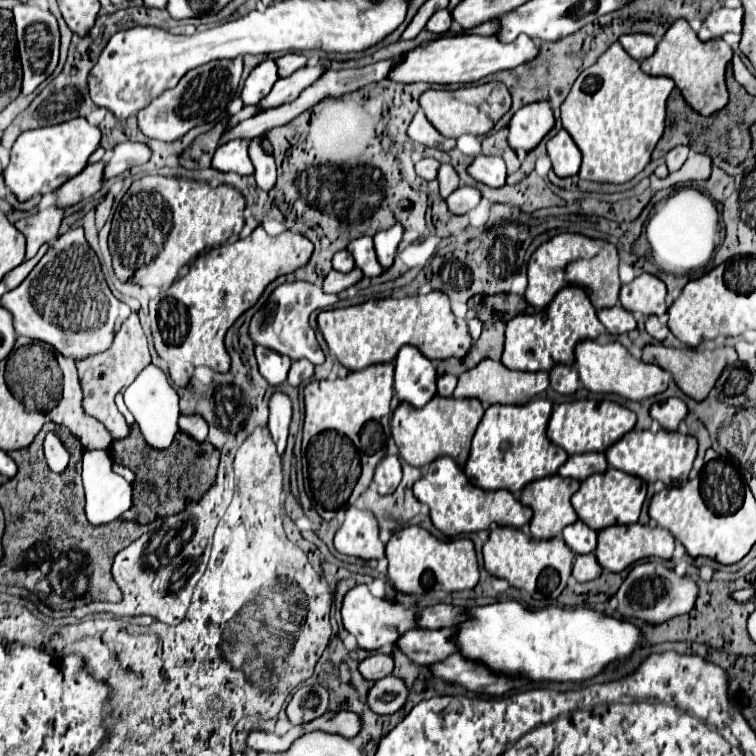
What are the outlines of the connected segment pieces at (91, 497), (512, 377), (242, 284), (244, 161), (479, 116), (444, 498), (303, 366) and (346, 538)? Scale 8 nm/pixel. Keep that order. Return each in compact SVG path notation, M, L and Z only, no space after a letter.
M87 450L83 454L83 484L85 484L85 496L87 496L85 514L87 514L87 520L93 522L93 526L113 522L131 508L131 494L133 494L131 484L119 474L115 474L111 466L113 466L113 460L109 450Z
M483 360L475 368L459 376L459 384L453 392L455 398L479 398L483 404L527 404L533 396L541 394L549 386L547 372L517 372L505 368L501 362Z
M257 226L251 236L237 242L225 242L199 256L191 264L189 272L167 290L167 296L157 308L159 330L167 346L163 360L169 366L175 386L187 386L197 366L209 366L215 372L227 372L231 366L231 358L223 344L227 330L259 300L269 282L281 274L289 274L305 266L311 254L313 244L309 238L295 232L269 236L263 226Z
M231 140L225 146L219 146L213 156L213 168L221 172L253 176L255 166L249 158L249 140Z
M487 82L479 86L467 86L457 90L427 90L421 94L419 104L429 122L447 138L459 138L463 134L483 136L497 120L511 108L511 94L503 82Z
M449 456L437 458L433 464L429 464L427 474L413 484L413 494L419 502L431 508L433 526L447 536L489 530L491 524L521 528L533 516L533 510L523 506L509 490L483 490L473 486L463 468L457 466L457 462L453 462Z
M293 362L287 382L291 386L299 386L303 380L309 380L311 376L313 376L313 364L311 362Z
M349 506L345 522L335 534L335 548L345 556L379 560L385 556L385 544L379 538L379 522L369 510Z

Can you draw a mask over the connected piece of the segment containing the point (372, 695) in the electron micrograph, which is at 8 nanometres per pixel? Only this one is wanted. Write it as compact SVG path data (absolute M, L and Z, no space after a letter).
M387 676L375 682L369 690L369 706L375 714L395 714L409 698L407 684L397 676Z

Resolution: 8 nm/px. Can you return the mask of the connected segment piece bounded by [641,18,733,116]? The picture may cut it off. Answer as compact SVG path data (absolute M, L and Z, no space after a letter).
M679 18L665 32L663 40L657 44L655 54L641 62L641 70L645 74L651 74L651 76L673 78L673 82L681 90L687 104L695 112L699 112L703 116L709 116L709 114L725 108L727 102L729 102L729 94L727 94L727 86L725 86L725 68L727 68L731 56L733 56L731 46L725 40L715 38L715 40L703 42L691 30L689 22Z

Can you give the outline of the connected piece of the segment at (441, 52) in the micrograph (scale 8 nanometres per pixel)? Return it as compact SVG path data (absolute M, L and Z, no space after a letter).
M463 34L463 36L437 36L419 44L417 48L403 54L401 62L393 64L387 74L387 80L401 82L401 84L471 84L477 82L493 72L517 68L537 56L537 46L531 38L517 38L511 44L497 42L495 36L477 36L477 34Z

